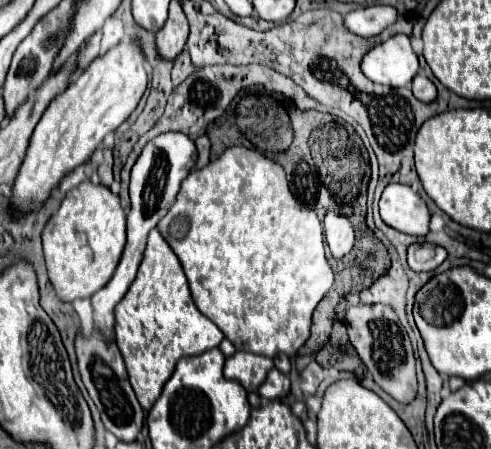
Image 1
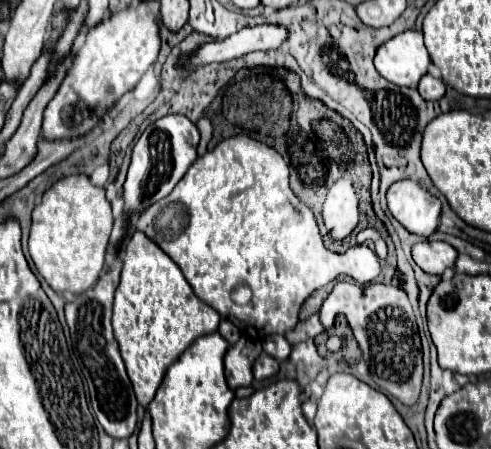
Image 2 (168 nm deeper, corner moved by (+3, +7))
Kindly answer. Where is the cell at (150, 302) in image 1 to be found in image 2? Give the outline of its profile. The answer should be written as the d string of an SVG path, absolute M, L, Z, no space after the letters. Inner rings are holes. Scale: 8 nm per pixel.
M134 232L132 238L126 242L124 250L122 250L122 260L124 260L124 268L122 268L122 276L120 276L120 284L116 288L116 298L114 298L114 316L112 316L112 326L114 326L114 336L120 344L120 354L122 360L126 364L134 394L138 404L142 404L144 408L152 402L168 366L178 360L178 356L198 338L210 332L218 330L218 322L220 322L220 314L204 304L190 288L190 284L186 282L184 274L180 272L180 268L172 262L170 256L166 256L166 252L162 252L154 242L150 242L148 236L144 236L142 232Z

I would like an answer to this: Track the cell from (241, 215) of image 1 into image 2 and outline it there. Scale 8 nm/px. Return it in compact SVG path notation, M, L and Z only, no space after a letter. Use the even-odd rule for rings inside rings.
M244 134L232 136L198 158L176 184L172 194L146 208L146 212L142 212L136 222L136 230L144 232L174 262L178 262L178 268L192 286L194 294L216 312L220 312L222 318L234 322L244 336L254 340L292 330L298 324L302 302L314 290L326 286L338 276L350 276L358 284L370 284L380 274L378 256L374 250L362 244L352 246L343 254L326 250L312 210L304 206L290 190L288 176L290 170L284 158L272 146ZM240 284L252 288L252 300L246 306L238 306L230 298L234 286Z

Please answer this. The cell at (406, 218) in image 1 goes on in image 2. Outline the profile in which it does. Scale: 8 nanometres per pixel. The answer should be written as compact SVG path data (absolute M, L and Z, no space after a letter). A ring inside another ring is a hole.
M402 180L388 190L388 208L392 216L412 234L430 236L438 228L442 202L416 182Z

